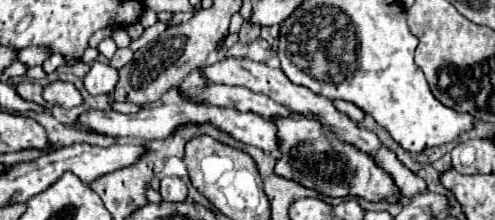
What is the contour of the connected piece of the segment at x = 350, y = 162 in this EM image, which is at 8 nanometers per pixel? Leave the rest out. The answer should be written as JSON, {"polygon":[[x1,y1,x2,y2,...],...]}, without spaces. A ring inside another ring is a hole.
{"polygon":[[291,113,287,119,271,119,279,129,279,161,275,173,279,177,293,179,309,189,315,189,329,197,365,197,369,201,397,201,401,199,393,179,365,153,353,145,341,143,331,131,325,131,313,117]]}

